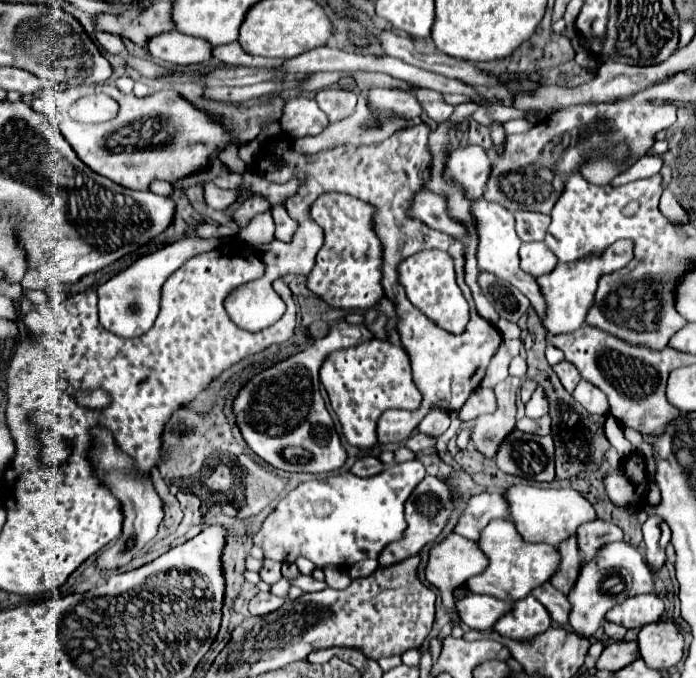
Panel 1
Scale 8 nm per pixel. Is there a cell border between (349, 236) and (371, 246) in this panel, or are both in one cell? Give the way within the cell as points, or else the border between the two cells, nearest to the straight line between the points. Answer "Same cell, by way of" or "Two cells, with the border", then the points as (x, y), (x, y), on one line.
Same cell, by way of (371, 239)

